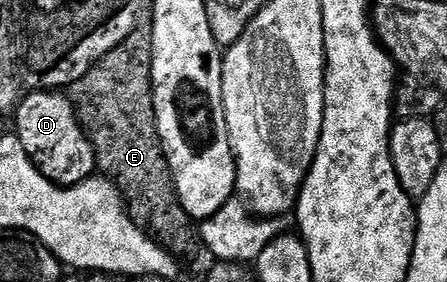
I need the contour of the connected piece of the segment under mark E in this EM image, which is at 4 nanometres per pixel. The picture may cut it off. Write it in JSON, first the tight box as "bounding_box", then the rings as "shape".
{"bounding_box":[70,30,198,254],"shape":[[[139,30],[130,34],[124,44],[106,54],[99,63],[93,64],[82,79],[71,85],[70,96],[89,140],[96,147],[99,171],[120,189],[132,221],[144,229],[161,248],[172,254],[181,254],[190,251],[195,244],[197,246],[198,228],[176,192],[176,177],[172,175],[164,141],[160,138],[160,127],[156,124],[156,97],[152,94],[151,66],[152,38],[147,31]]]}

